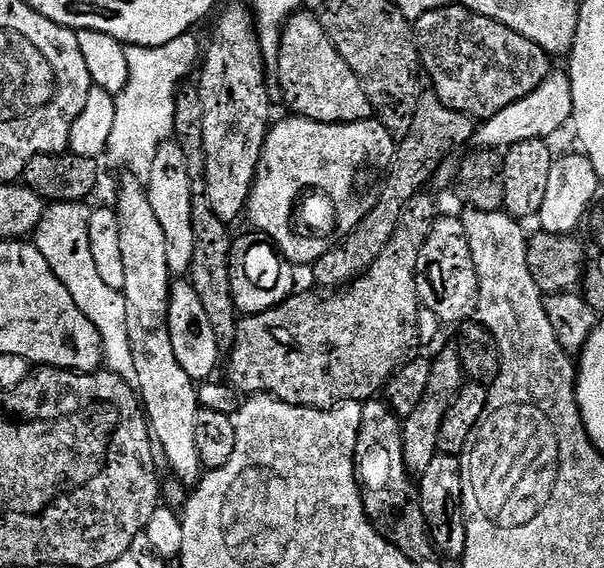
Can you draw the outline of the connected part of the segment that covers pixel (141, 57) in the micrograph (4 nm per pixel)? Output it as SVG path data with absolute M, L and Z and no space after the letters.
M188 33L178 36L176 40L169 41L168 44L160 46L126 46L125 55L128 61L128 84L115 97L117 104L115 123L112 124L112 133L109 136L109 148L107 159L120 167L121 171L136 175L138 178L146 180L151 174L152 163L156 158L156 152L160 144L169 141L174 135L175 128L175 100L177 91L182 83L189 78L193 66L197 65L200 58L200 46L195 33Z

